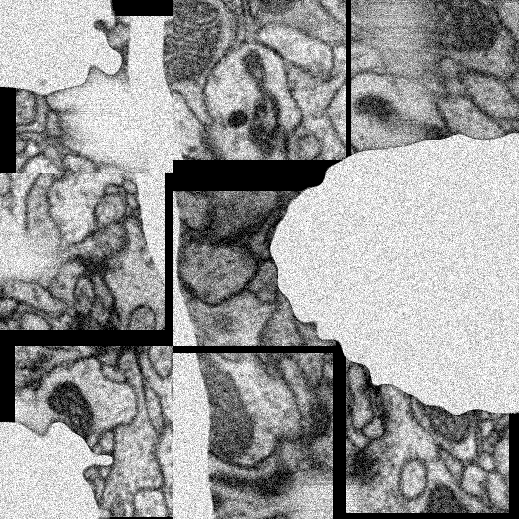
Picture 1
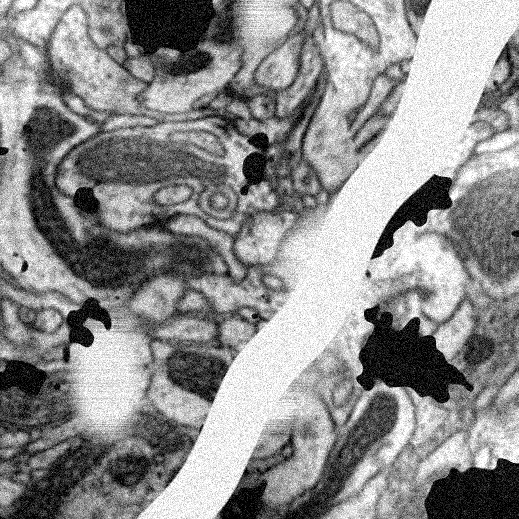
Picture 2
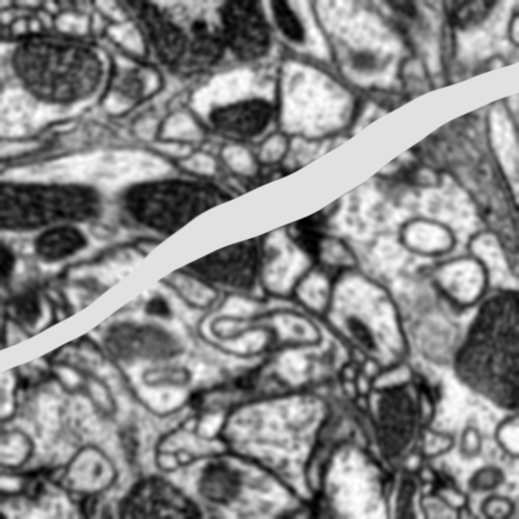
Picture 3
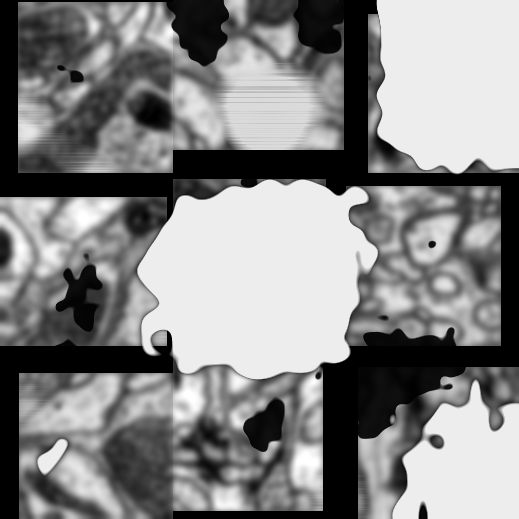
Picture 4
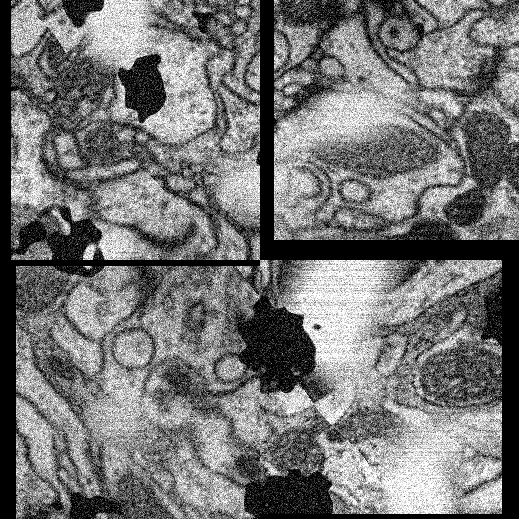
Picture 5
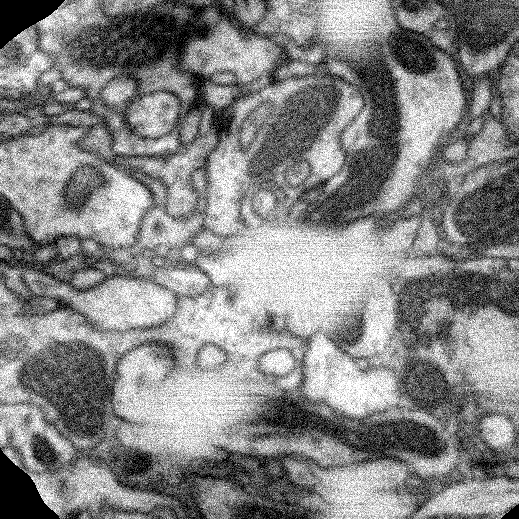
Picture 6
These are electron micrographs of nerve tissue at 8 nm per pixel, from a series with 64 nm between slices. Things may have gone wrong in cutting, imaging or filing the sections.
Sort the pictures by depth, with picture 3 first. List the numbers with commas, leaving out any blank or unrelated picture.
3, 5, 6, 2, 4, 1

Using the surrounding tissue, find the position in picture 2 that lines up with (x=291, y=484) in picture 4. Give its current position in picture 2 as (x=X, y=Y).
(x=300, y=157)

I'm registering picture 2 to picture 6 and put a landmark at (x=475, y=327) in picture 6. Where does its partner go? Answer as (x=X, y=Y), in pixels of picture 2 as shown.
(x=95, y=492)

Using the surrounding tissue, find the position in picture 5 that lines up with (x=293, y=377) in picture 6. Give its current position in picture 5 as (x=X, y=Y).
(x=231, y=387)

